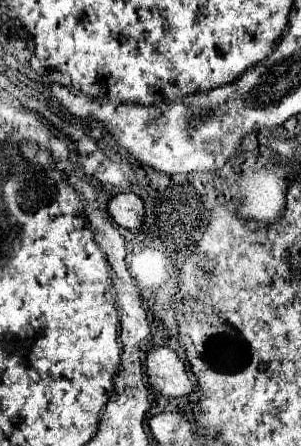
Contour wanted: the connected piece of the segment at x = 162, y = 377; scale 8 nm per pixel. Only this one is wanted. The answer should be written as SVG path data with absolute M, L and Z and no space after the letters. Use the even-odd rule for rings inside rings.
M153 346L146 356L146 374L150 386L166 398L188 396L194 392L184 362L167 346Z

